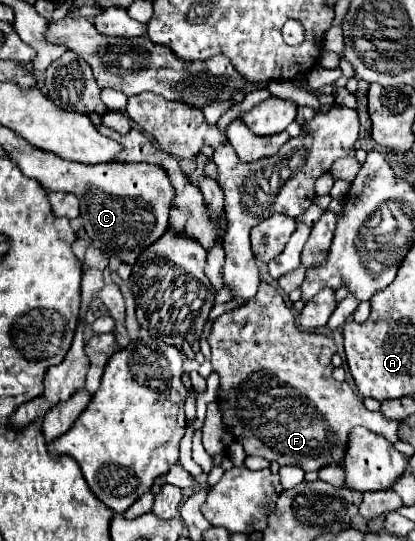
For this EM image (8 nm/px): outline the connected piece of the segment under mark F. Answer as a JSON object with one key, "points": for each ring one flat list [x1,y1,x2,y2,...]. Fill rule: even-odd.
{"points":[[261,284,255,298,247,306,225,312,219,316,207,338,211,346,211,364,219,374,219,404,223,422,229,434,243,446,247,456,261,456,283,464,297,464,305,472,319,470,325,464,343,462,347,448,347,434,353,426,365,426,375,434,385,436,389,442,397,442,399,422,383,418,381,412,371,412,363,406,363,400,351,390,347,382,337,382,331,372,331,356,335,354,335,342,323,334,299,330,293,324,293,312,283,302,283,296,269,284]]}

